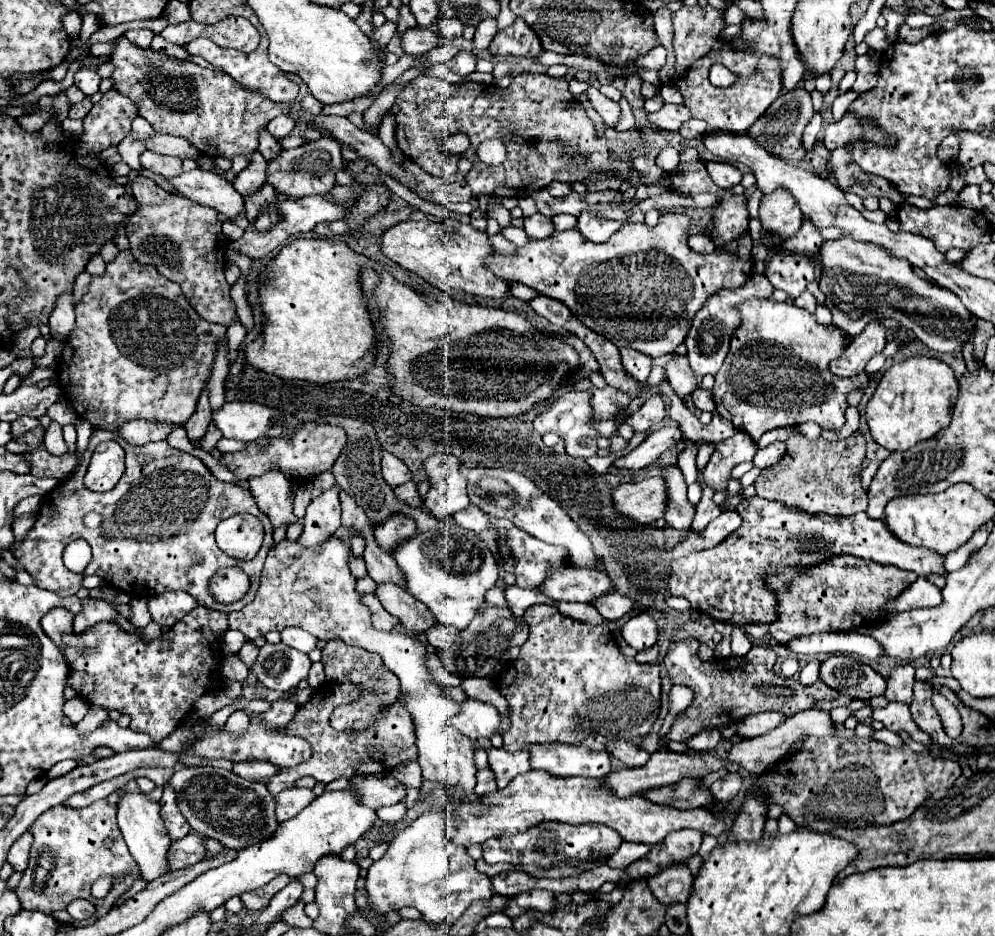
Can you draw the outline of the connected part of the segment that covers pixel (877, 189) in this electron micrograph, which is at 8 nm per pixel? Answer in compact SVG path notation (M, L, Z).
M836 149L830 157L830 165L826 169L826 173L834 173L838 187L844 193L854 193L858 197L886 197L890 199L896 207L904 205L906 199L904 195L888 181L884 181L882 177L874 177L864 173L846 153L846 149Z

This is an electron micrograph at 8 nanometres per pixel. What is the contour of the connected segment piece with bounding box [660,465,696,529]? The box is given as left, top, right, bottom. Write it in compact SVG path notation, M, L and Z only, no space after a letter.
M666 465L660 473L666 481L668 489L668 509L664 513L666 523L674 529L690 529L696 509L686 499L686 483L682 479L682 471L678 465Z

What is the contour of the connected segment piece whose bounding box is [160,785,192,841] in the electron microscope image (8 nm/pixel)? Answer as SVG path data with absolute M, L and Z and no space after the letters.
M164 785L164 795L160 799L160 815L166 823L166 829L172 837L172 841L182 839L192 831L188 821L184 821L184 815L180 813L180 809L176 805L176 795L172 793L172 789L168 789L168 785Z

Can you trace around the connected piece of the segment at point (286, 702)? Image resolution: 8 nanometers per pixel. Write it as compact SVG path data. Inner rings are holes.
M300 681L297 687L294 687L292 691L288 691L286 695L288 695L288 699L278 699L278 701L274 701L272 703L272 707L268 709L268 711L264 711L264 713L252 713L250 717L260 717L264 723L284 723L284 725L288 725L288 721L294 717L294 713L298 711L298 705L294 703L294 699L292 699L292 695L296 693L296 691L300 691L300 689L304 689L308 687L308 683L306 681Z

